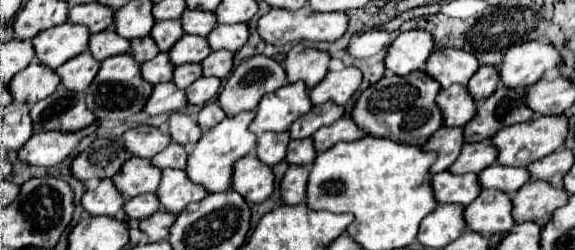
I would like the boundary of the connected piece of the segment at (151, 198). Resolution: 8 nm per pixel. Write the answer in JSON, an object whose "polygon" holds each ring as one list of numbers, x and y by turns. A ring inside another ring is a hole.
{"polygon":[[144,193,144,195,138,195,130,201,124,203,124,213,128,219,144,219,144,217,150,217,152,213,156,213,160,209,160,205,156,205,156,195,154,193]]}

